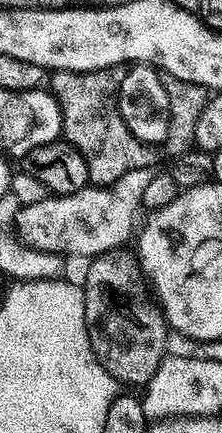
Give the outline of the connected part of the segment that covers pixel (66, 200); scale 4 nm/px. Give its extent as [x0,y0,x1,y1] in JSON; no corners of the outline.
[16,165,157,260]

